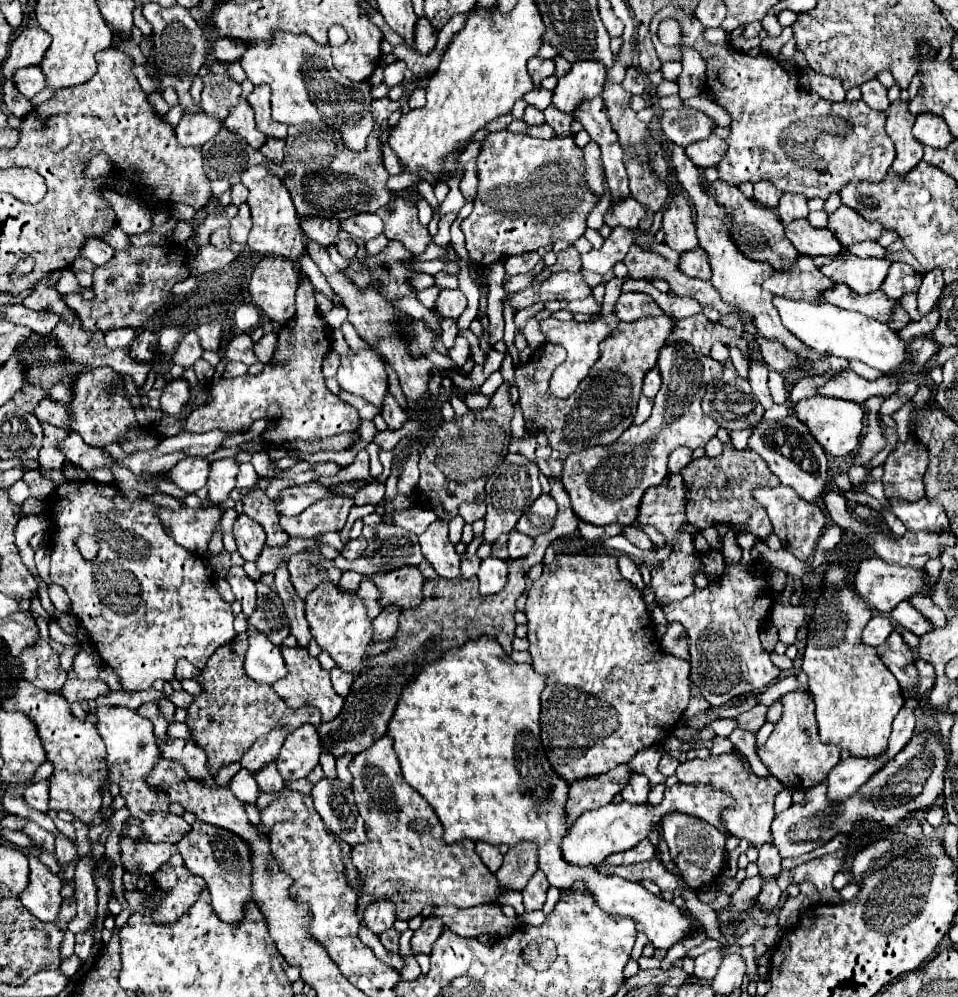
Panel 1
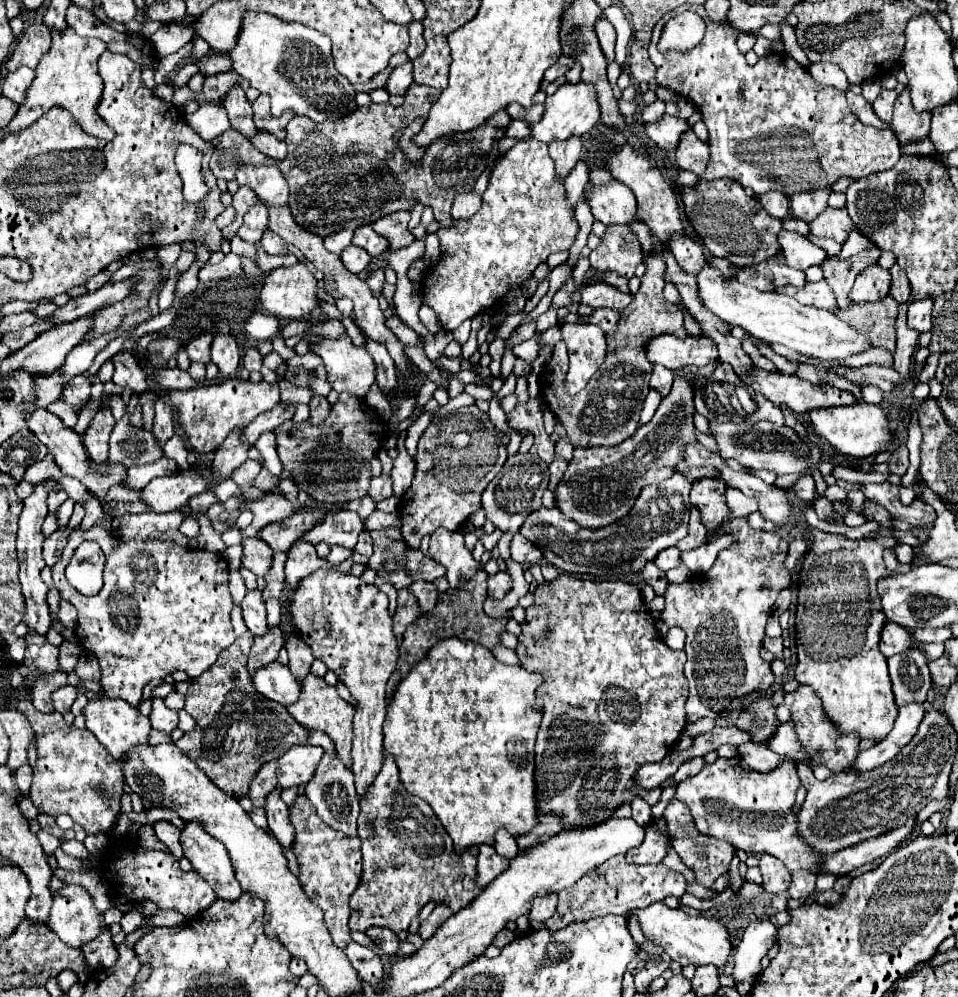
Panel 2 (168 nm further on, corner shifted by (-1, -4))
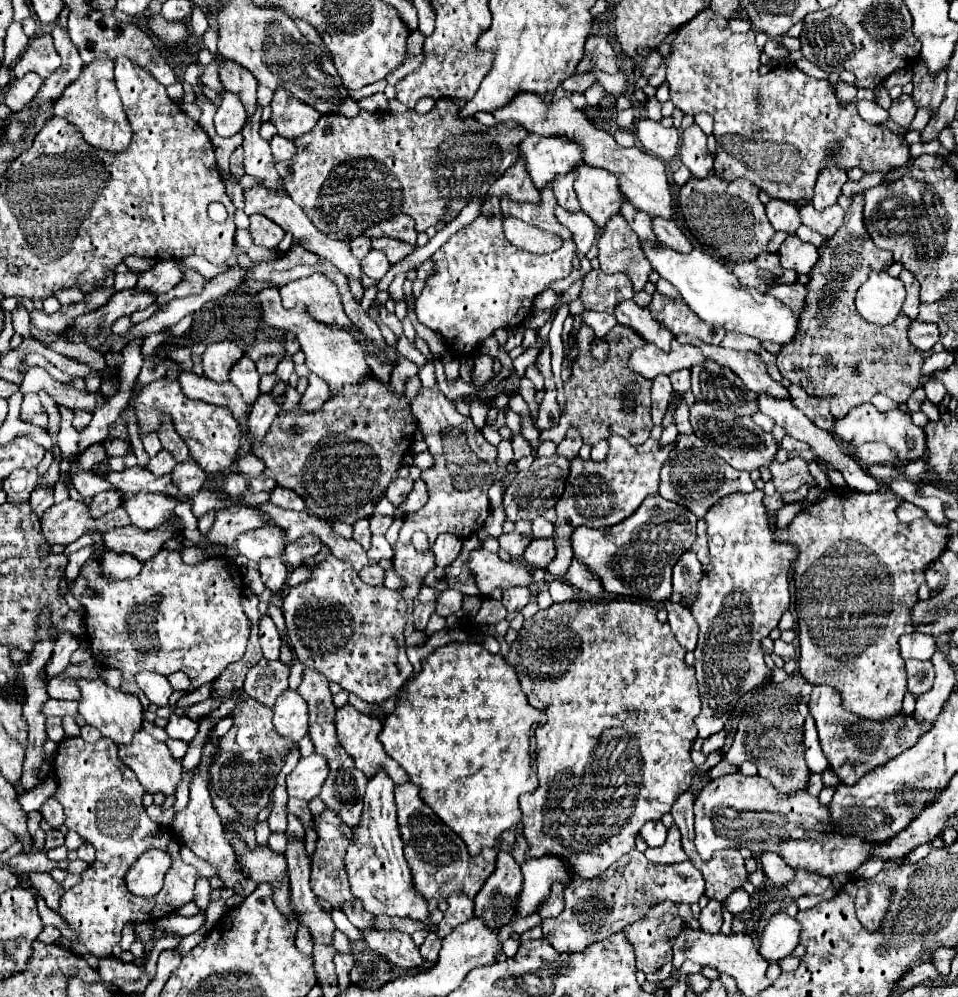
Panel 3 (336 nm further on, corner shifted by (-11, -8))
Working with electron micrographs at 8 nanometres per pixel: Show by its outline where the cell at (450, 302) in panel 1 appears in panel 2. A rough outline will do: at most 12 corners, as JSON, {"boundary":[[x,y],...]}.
{"boundary":[[547,144],[495,162],[439,228],[423,302],[443,330],[497,306],[579,224]]}

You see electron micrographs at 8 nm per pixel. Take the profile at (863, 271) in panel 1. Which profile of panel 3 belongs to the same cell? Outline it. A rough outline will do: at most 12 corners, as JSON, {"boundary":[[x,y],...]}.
{"boundary":[[871,272],[857,290],[869,322],[893,322],[905,302],[903,282]]}

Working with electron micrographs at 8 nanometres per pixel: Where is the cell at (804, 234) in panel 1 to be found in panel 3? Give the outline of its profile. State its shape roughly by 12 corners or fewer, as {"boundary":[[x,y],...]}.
{"boundary":[[795,234],[781,244],[783,268],[809,274],[819,250]]}

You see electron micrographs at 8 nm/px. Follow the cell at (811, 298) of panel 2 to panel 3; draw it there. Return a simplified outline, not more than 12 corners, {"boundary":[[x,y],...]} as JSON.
{"boundary":[[771,286],[767,292],[797,314],[805,306],[805,286]]}

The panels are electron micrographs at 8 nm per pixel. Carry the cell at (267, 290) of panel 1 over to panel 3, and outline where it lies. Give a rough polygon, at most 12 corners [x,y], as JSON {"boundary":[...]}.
{"boundary":[[313,274],[281,286],[285,308],[309,306],[319,322],[351,328],[337,286]]}

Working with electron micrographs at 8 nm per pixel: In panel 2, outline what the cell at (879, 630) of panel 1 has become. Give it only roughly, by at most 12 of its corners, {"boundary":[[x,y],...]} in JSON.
{"boundary":[[887,622],[879,648],[893,656],[911,648],[911,634],[903,626]]}

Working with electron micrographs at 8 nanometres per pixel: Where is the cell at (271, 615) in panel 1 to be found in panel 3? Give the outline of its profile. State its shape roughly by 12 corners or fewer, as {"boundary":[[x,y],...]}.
{"boundary":[[259,660],[247,672],[243,690],[273,708],[287,690],[289,668]]}

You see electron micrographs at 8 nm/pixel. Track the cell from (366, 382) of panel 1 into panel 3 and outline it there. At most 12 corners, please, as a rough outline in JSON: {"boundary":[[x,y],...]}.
{"boundary":[[277,288],[259,292],[265,326],[301,344],[309,372],[331,394],[369,370],[347,330],[285,310]]}

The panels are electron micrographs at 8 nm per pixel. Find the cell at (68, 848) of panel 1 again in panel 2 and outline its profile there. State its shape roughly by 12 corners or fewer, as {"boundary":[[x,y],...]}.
{"boundary":[[39,813],[37,820],[43,830],[63,840],[63,830],[54,818]]}

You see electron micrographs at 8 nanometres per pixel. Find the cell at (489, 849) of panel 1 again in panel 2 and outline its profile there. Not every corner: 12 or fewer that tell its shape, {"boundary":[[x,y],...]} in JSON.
{"boundary":[[479,846],[479,886],[507,870],[509,858],[493,846]]}

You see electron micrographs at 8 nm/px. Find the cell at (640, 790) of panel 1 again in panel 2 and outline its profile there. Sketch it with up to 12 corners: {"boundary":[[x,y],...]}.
{"boundary":[[643,798],[631,802],[633,820],[641,826],[651,822],[651,806]]}

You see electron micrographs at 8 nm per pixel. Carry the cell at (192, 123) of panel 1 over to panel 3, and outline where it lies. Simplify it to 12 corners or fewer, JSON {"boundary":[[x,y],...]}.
{"boundary":[[225,92],[215,114],[219,136],[241,132],[247,112],[239,96]]}

